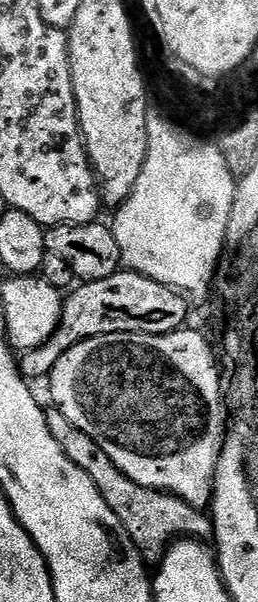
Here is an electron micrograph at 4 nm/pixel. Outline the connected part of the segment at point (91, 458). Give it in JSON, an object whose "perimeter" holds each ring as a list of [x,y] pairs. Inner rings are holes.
{"perimeter":[[[58,409],[49,410],[47,417],[50,433],[54,433],[54,441],[58,441],[58,445],[62,445],[62,453],[66,453],[66,457],[70,457],[70,461],[74,461],[74,465],[78,465],[78,469],[82,469],[82,473],[86,473],[90,481],[94,481],[106,505],[110,505],[114,517],[122,521],[126,533],[140,551],[145,564],[159,564],[173,541],[208,541],[213,538],[212,520],[201,508],[191,507],[169,491],[155,491],[130,481],[130,477],[126,477],[126,473],[122,473],[118,465],[114,465],[114,461],[106,457],[99,445],[86,433],[79,431]]]}

